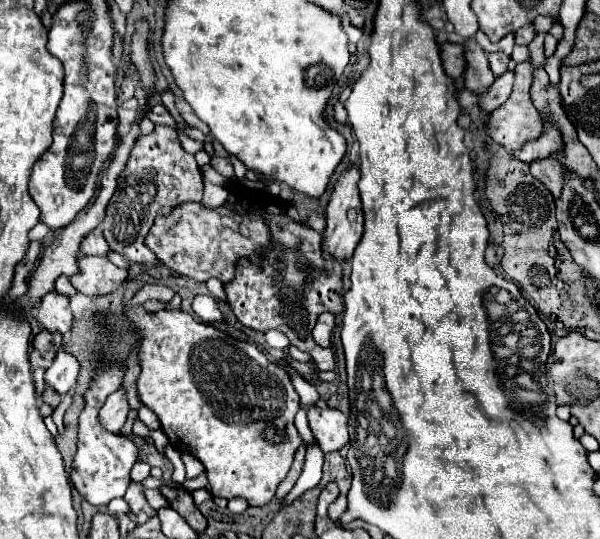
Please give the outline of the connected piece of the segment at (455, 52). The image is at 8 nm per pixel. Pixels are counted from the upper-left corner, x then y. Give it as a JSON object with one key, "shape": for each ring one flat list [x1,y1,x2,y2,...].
{"shape":[[440,43,440,57,442,57,442,65,446,75,450,75,452,79,462,77,462,67,464,67,464,49,458,43]]}

